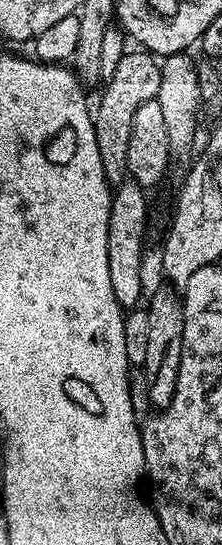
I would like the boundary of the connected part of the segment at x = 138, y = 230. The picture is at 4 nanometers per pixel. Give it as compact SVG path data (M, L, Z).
M127 180L113 191L108 212L108 277L112 279L112 292L119 306L129 308L142 298L142 253L146 250L146 217L150 206L146 203L147 191L133 180Z

